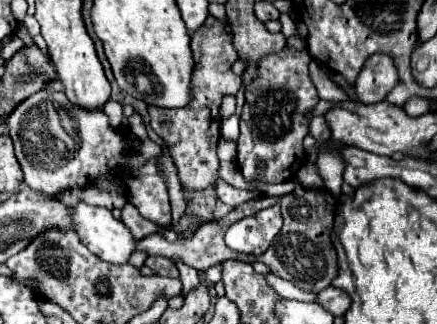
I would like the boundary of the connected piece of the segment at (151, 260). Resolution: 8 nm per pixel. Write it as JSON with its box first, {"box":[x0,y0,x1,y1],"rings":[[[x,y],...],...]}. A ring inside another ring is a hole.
{"box":[145,256,179,278],"rings":[[[148,256],[145,264],[147,264],[157,276],[173,276],[173,278],[179,276],[179,272],[177,272],[177,268],[175,268],[175,262],[173,262],[173,260],[167,260],[167,258],[163,258],[163,256]]]}

